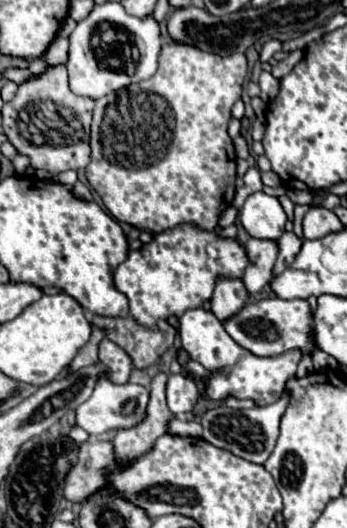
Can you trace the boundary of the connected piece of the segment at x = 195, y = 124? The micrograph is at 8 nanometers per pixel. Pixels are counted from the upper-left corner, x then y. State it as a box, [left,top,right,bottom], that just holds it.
[87,41,247,233]

